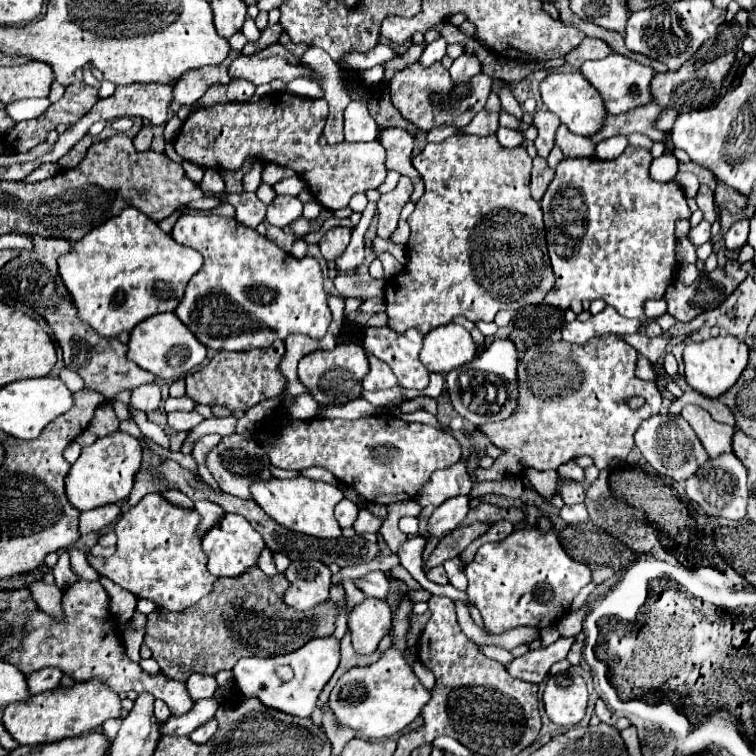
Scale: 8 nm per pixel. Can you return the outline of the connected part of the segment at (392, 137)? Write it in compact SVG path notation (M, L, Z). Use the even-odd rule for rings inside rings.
M385 127L379 131L379 143L387 151L385 167L387 171L397 171L401 175L407 175L413 181L413 195L411 201L417 203L423 195L423 179L417 173L417 169L411 163L411 151L413 151L413 137L401 129L401 127Z

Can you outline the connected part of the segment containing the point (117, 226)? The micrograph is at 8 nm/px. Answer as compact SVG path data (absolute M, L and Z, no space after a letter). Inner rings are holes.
M127 207L119 217L109 219L95 231L89 231L79 243L73 245L71 253L59 257L57 265L79 319L91 325L93 331L101 337L111 339L123 331L133 331L135 325L139 325L151 315L175 311L183 299L189 279L201 269L203 257L199 251L175 243L171 235L163 233L159 225L147 215L143 215L139 209Z

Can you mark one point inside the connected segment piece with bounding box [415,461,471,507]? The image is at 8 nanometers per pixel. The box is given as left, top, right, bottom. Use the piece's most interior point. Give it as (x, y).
(454, 480)

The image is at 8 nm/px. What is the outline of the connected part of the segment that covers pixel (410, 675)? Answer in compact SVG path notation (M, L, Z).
M403 595L393 621L395 647L387 649L385 655L369 667L349 669L329 695L329 707L335 713L339 725L353 729L367 739L385 739L401 733L409 723L413 723L415 717L419 717L427 699L431 699L431 693L419 683L413 669L403 659L403 651L407 647L405 635L409 629L411 607L413 603Z

